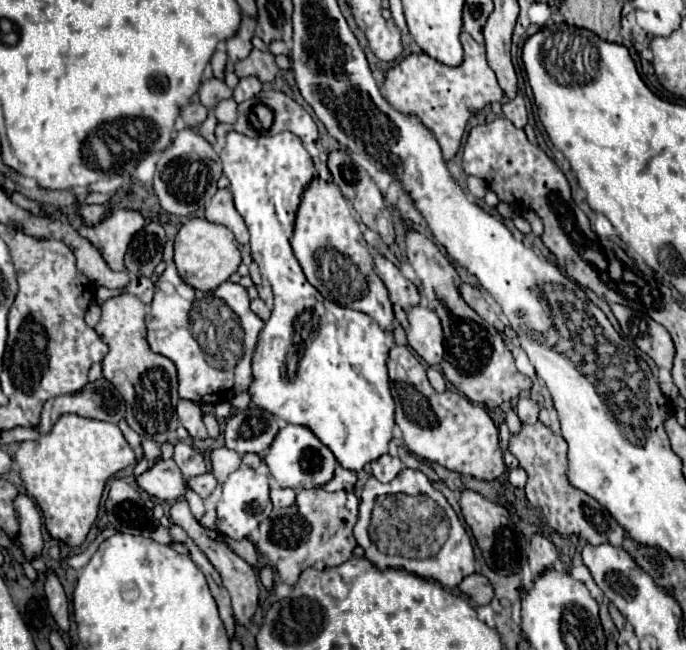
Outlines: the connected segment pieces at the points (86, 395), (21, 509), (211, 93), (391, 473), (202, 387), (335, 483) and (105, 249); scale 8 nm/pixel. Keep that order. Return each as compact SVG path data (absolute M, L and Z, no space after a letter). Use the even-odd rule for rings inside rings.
M98 378L96 382L88 382L78 392L50 398L44 404L42 418L36 430L40 434L48 434L62 414L78 414L92 420L120 422L124 418L124 400L106 378Z
M16 494L14 498L14 510L20 522L18 540L22 544L24 556L32 560L36 554L42 552L42 532L40 532L40 514L26 494Z
M212 76L210 80L202 82L202 86L200 86L200 90L198 90L198 96L200 96L200 102L202 102L208 110L212 110L218 100L232 98L232 90L226 86L224 80Z
M384 454L384 456L380 456L378 460L372 462L372 474L374 474L374 478L380 480L380 482L390 482L390 480L394 480L394 476L396 476L400 470L402 470L400 458L392 458L392 456L388 456L388 454Z
M168 262L166 270L162 272L162 276L154 284L154 288L156 288L154 300L152 300L150 310L146 314L146 328L148 328L148 338L146 340L148 340L148 346L150 346L152 352L162 354L162 356L170 358L176 364L180 398L192 400L196 404L218 404L218 402L224 402L224 400L232 400L236 394L248 390L248 386L254 380L252 354L254 354L254 348L256 348L258 334L264 328L264 322L250 310L250 296L248 296L246 288L226 280L218 290L220 300L224 300L230 308L244 308L244 322L240 322L242 328L244 328L244 356L232 370L218 370L218 368L208 366L204 362L204 352L202 352L200 344L196 342L196 338L192 336L192 332L188 328L190 308L192 308L194 300L204 298L202 291L188 286L186 282L182 282L182 278L178 276L172 262Z
M336 466L334 478L328 484L324 484L322 488L328 492L334 492L334 490L348 490L350 492L354 488L354 482L356 482L356 472L346 470L342 466Z
M112 210L110 216L98 224L98 228L80 228L80 234L90 240L106 260L106 264L120 272L124 270L124 254L132 236L144 226L140 212L132 210Z

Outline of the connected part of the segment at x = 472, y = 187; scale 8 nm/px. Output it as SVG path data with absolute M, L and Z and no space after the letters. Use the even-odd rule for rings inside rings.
M468 176L466 186L468 186L468 190L470 190L474 196L478 196L478 198L482 198L484 192L486 192L486 182L484 182L482 178L478 178L478 176Z

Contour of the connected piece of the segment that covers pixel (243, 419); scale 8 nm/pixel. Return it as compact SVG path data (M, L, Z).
M246 408L236 410L224 428L224 446L238 452L254 452L262 454L270 448L276 432L280 430L276 418L262 408Z

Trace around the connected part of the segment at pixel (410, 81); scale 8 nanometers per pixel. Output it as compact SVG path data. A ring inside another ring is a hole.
M468 32L460 34L460 42L464 48L464 60L460 66L440 64L428 54L408 54L386 70L384 80L386 100L400 112L418 116L424 122L424 126L436 136L442 148L442 156L446 160L454 158L454 154L458 152L464 126L468 124L468 120L484 106L498 102L502 98L502 90L496 82L496 76L492 68L486 64L484 46L474 42Z

